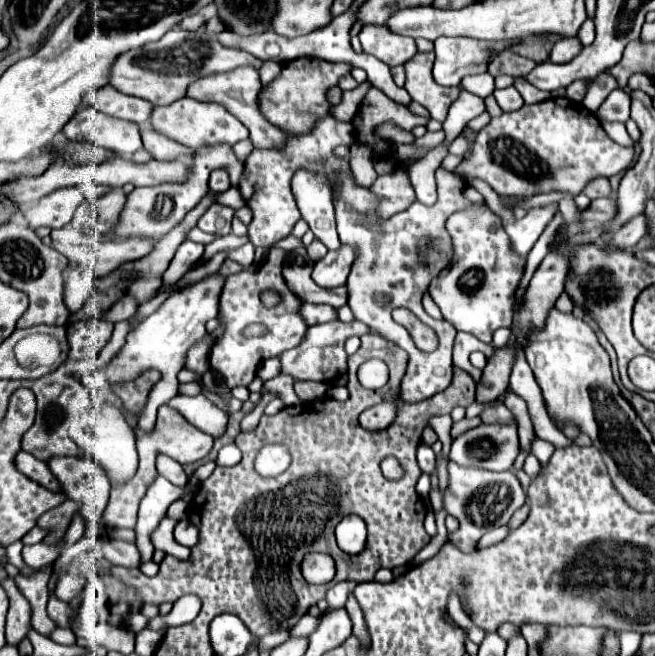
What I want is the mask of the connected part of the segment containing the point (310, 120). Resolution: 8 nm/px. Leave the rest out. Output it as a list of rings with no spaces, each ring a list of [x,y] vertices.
[[[294,59],[282,65],[282,73],[278,75],[276,83],[268,85],[260,93],[260,107],[264,107],[264,113],[268,115],[268,121],[274,123],[280,129],[306,133],[312,129],[314,121],[318,117],[328,115],[330,103],[326,101],[328,87],[338,85],[338,79],[342,75],[348,75],[352,67],[344,67],[344,63],[326,63],[322,59]]]

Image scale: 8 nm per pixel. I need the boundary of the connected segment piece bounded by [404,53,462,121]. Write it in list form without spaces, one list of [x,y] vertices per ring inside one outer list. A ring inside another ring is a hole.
[[[416,53],[406,67],[406,87],[412,91],[412,101],[424,105],[432,119],[444,121],[450,103],[458,97],[462,87],[443,87],[432,79],[434,53]]]

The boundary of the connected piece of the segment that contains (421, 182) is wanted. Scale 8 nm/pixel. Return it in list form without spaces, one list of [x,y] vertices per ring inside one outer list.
[[[442,145],[440,149],[432,151],[432,155],[426,155],[422,161],[416,161],[406,169],[406,175],[416,191],[416,199],[424,205],[432,205],[436,201],[434,171],[446,155],[448,155],[448,151],[444,151],[444,145]]]

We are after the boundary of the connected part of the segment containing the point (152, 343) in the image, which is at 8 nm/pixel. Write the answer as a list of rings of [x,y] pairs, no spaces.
[[[212,273],[204,277],[202,281],[194,283],[192,287],[174,291],[156,313],[152,313],[148,319],[144,319],[136,331],[132,331],[126,339],[126,345],[118,353],[118,357],[108,365],[106,375],[108,375],[108,387],[122,383],[122,381],[132,381],[136,379],[144,369],[158,369],[164,377],[164,393],[174,393],[178,395],[178,379],[176,373],[184,367],[184,351],[204,335],[204,325],[212,317],[218,315],[218,301],[220,293],[224,289],[226,277],[220,273]]]

